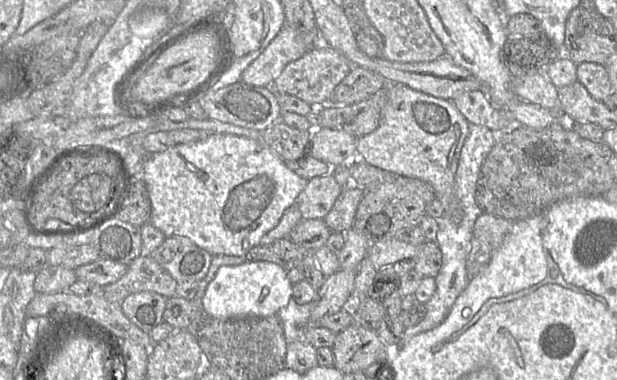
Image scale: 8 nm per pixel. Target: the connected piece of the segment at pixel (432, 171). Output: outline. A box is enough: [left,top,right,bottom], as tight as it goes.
[356,82,469,222]

